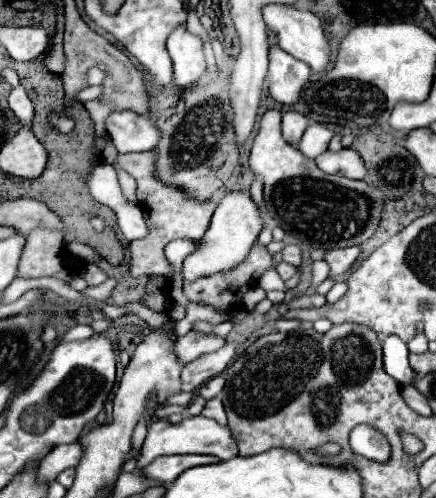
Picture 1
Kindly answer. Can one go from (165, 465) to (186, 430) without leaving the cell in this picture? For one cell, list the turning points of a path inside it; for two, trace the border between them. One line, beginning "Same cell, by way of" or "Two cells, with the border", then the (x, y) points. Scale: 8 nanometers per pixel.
Two cells, with the border (142, 471), (155, 459), (167, 455), (207, 454), (217, 456), (219, 461)

